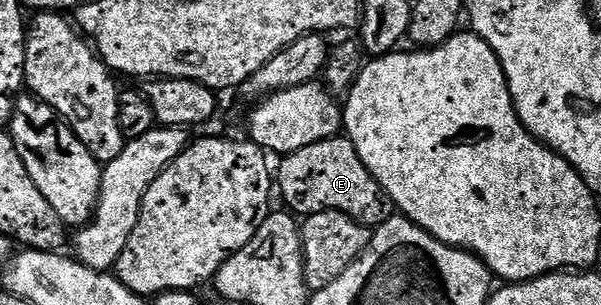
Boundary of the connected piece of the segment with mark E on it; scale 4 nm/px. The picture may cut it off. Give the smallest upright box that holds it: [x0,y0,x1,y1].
[275,134,395,226]

